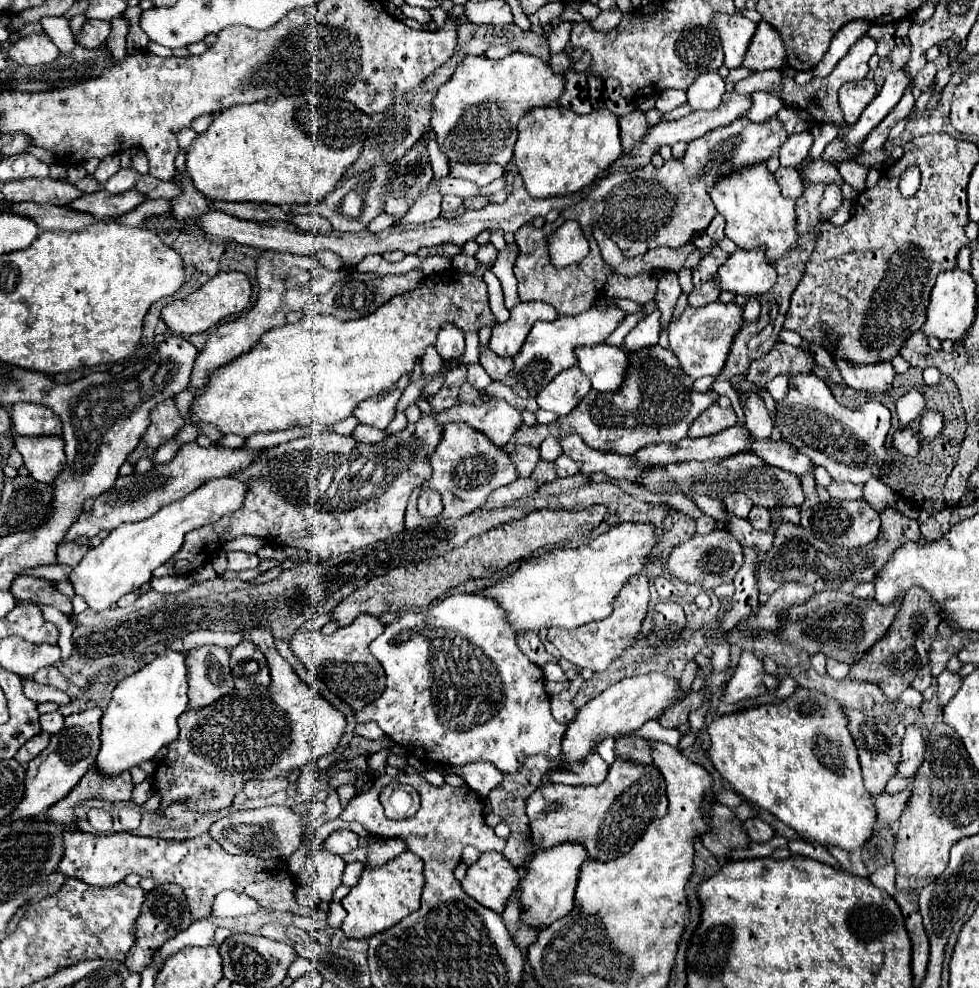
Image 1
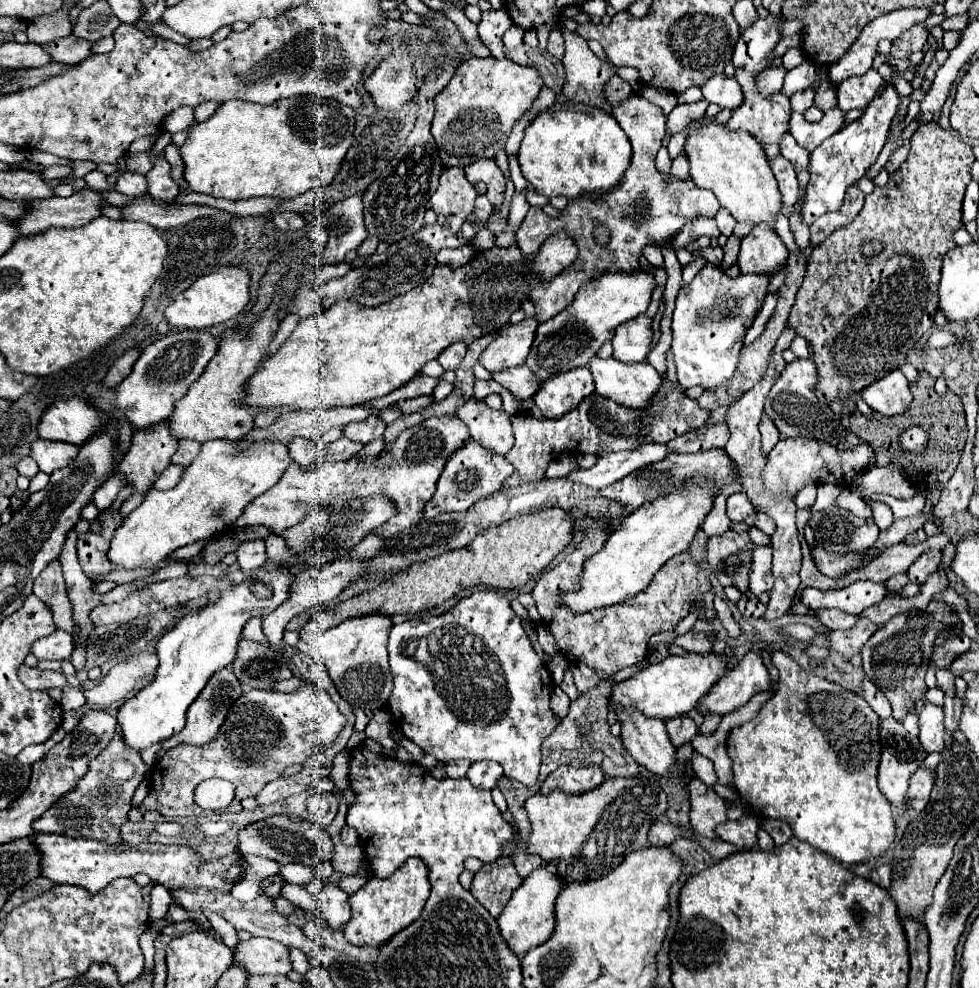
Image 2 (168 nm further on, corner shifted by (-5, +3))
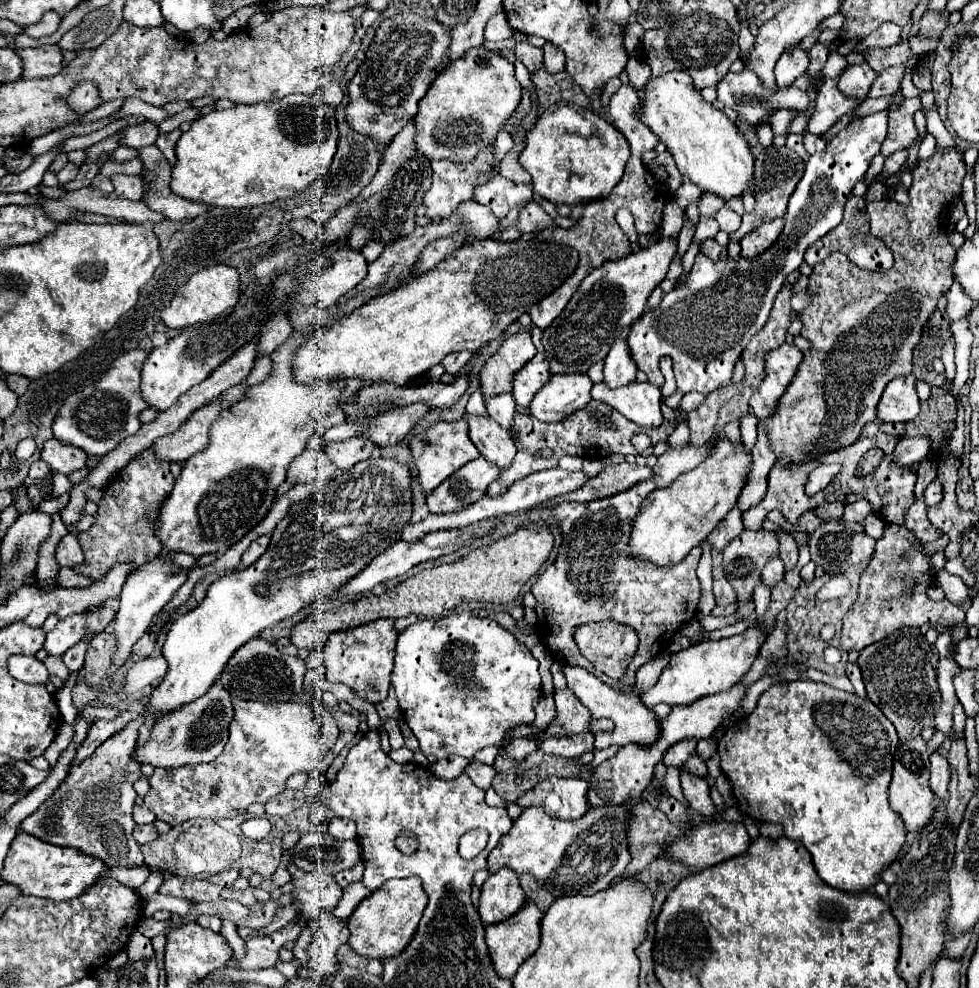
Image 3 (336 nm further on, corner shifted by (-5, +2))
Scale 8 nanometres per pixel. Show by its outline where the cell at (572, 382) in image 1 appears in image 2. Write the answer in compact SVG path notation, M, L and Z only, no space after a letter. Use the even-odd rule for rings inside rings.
M588 368L568 370L556 378L548 378L534 394L536 406L546 418L560 418L574 410L582 398L594 392L594 380Z

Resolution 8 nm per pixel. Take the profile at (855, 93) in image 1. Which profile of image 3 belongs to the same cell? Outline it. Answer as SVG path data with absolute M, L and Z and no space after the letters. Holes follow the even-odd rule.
M864 61L864 63L856 63L856 65L848 65L844 67L844 71L840 73L838 79L838 89L846 95L846 97L858 97L864 99L870 91L872 81L876 79L876 71Z

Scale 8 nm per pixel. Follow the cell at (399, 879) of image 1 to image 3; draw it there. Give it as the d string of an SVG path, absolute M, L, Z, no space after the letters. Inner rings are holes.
M416 877L392 879L384 883L378 891L366 897L348 919L350 929L348 945L362 957L388 959L400 955L412 941L418 921L422 919L422 911L426 909L428 897L422 891L424 889L420 887L420 879Z

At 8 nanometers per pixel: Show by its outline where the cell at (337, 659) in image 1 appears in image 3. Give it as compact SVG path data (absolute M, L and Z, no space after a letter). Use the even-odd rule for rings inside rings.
M378 619L368 625L360 625L360 627L330 635L324 649L326 679L332 683L348 685L354 693L358 693L360 699L366 699L372 705L384 701L390 689L390 671L394 665L396 637L398 637L398 631L394 629L392 619Z

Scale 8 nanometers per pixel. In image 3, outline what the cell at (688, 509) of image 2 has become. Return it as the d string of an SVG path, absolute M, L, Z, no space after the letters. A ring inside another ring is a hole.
M714 437L712 447L712 453L698 467L682 473L670 487L654 489L646 497L632 523L630 553L634 557L656 565L680 563L684 555L700 545L736 505L738 495L748 481L752 455L744 449L742 441L734 443L728 437Z

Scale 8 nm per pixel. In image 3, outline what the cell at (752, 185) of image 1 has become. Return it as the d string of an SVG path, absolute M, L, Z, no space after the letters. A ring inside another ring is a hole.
M686 71L650 77L642 87L636 117L668 147L682 177L696 183L702 191L712 191L724 197L724 201L730 201L732 197L742 197L742 193L750 189L754 179L754 157L746 139L720 109L702 99Z

